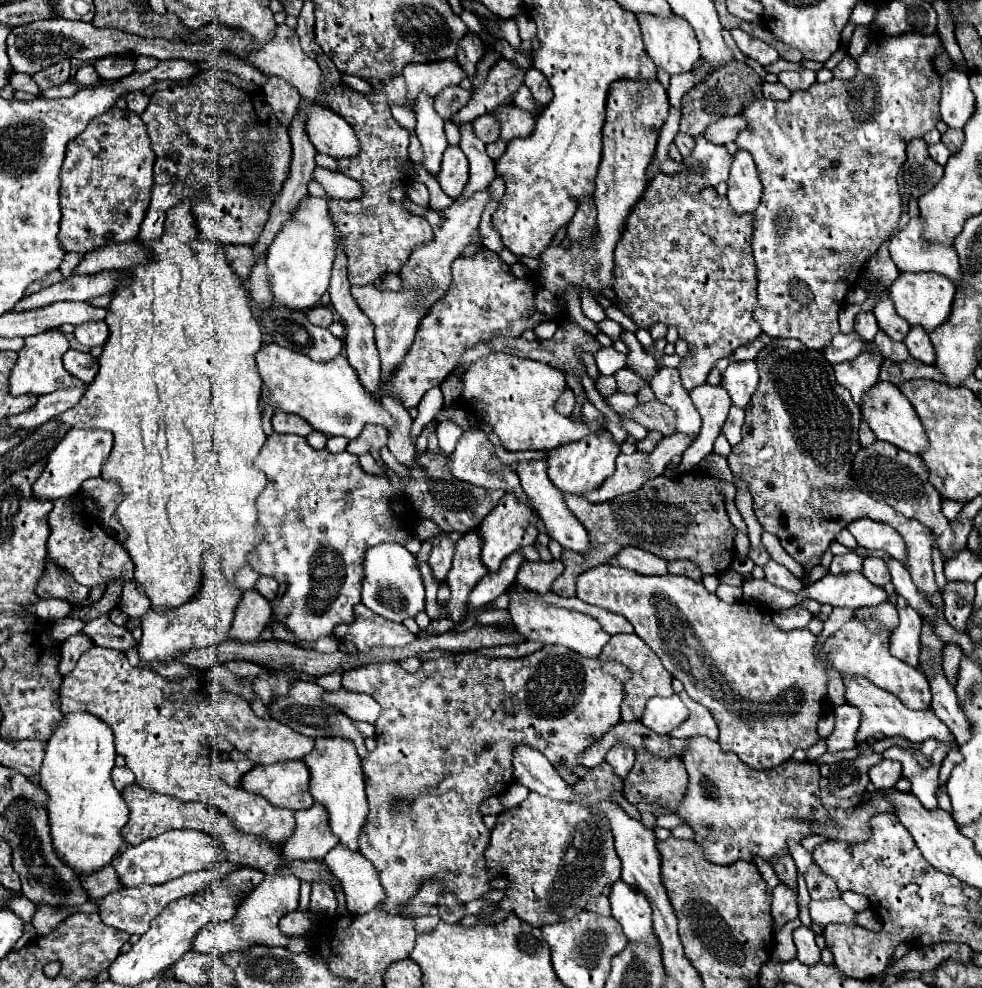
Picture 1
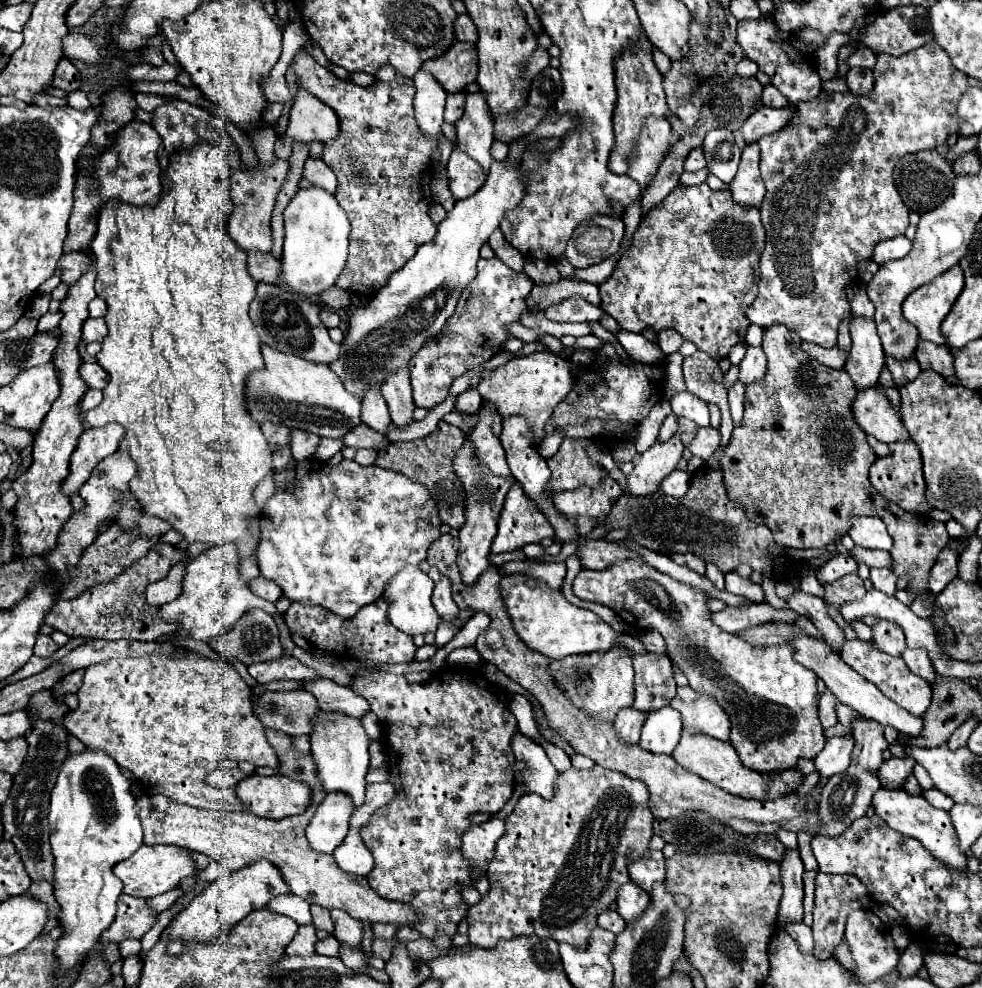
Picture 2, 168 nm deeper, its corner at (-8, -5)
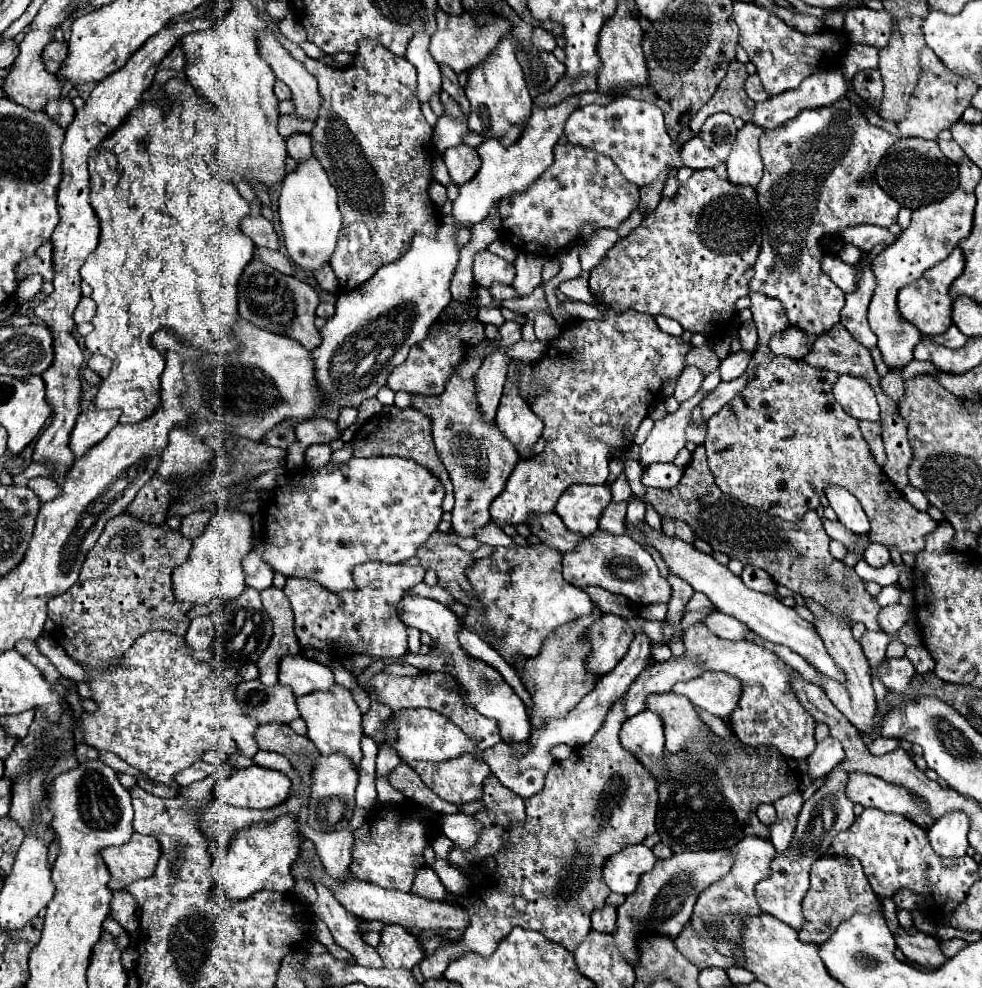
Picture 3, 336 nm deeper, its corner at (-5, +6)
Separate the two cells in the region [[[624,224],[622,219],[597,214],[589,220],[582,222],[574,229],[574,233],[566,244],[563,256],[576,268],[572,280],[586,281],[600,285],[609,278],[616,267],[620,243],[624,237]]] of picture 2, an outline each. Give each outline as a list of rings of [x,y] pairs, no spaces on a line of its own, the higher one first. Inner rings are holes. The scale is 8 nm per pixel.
[[[597,214],[574,229],[563,256],[576,269],[601,264],[619,253],[624,230],[622,219]]]
[[[617,254],[610,258],[606,258],[606,260],[603,260],[601,264],[595,264],[594,266],[586,269],[576,269],[574,276],[571,279],[600,285],[609,278],[610,274],[613,273],[620,257],[621,255]]]

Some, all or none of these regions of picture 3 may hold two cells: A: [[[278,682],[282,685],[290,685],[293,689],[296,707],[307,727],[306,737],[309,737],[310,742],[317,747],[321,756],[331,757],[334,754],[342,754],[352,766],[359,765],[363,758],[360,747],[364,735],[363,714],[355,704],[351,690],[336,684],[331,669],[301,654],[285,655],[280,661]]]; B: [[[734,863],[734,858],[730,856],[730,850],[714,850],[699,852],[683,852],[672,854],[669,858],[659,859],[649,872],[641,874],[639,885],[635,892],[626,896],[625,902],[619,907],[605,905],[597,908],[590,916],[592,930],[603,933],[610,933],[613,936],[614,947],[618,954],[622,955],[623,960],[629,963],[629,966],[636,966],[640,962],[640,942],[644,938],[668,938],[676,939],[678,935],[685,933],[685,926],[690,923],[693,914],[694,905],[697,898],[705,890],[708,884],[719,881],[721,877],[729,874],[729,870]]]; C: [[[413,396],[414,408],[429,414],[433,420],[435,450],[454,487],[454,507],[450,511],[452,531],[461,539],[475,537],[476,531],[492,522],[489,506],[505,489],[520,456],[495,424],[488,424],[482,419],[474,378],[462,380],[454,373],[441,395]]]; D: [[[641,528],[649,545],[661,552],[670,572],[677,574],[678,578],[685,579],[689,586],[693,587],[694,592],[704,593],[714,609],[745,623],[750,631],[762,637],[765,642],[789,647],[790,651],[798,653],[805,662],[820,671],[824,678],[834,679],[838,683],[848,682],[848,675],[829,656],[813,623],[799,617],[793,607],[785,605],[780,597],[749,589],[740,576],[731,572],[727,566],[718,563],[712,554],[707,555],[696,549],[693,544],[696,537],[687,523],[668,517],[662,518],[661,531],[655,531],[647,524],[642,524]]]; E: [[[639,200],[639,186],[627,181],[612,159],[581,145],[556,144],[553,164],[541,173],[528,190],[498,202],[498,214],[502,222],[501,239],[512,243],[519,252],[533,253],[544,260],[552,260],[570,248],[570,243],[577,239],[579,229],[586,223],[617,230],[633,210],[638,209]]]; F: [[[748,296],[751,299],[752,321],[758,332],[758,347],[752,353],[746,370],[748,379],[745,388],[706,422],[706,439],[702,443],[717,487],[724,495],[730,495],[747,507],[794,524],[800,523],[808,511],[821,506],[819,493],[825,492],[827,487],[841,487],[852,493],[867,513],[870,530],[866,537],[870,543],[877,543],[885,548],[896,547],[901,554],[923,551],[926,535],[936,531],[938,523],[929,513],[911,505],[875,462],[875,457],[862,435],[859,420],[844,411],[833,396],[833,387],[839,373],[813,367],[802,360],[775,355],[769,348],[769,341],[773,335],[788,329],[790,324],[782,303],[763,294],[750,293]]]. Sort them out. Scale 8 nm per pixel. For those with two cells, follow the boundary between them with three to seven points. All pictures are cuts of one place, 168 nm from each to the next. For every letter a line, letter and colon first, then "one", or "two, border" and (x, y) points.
A: two, border (336, 685), (327, 691), (318, 690), (296, 697)
B: two, border (616, 907), (615, 926), (610, 933)
C: one
D: two, border (662, 529), (669, 537), (680, 538), (693, 545)
E: one
F: one

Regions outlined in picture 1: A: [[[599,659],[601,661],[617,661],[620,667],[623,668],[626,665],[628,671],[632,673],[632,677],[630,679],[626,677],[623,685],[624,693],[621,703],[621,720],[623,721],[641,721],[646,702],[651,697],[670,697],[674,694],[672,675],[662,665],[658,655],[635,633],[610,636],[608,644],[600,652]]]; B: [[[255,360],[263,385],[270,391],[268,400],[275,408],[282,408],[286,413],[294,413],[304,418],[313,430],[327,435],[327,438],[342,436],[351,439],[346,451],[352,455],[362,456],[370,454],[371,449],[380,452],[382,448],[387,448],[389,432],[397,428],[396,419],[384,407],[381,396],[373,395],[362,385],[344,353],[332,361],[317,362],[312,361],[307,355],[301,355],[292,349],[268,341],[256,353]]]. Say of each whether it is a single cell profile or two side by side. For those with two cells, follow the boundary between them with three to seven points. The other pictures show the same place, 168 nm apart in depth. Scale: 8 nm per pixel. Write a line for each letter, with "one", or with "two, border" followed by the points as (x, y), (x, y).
A: one
B: two, border (389, 431), (382, 425), (367, 424), (351, 440)

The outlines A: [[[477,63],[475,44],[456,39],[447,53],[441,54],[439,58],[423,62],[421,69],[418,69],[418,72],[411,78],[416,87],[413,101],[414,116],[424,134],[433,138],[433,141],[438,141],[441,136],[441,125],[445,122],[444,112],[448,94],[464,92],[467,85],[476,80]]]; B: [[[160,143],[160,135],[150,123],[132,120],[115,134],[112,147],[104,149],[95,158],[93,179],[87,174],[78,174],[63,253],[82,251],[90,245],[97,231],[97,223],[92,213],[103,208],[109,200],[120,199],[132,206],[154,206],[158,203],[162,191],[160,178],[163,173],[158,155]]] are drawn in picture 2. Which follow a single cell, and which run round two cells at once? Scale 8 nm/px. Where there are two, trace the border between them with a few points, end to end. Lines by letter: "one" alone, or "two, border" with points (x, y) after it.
A: two, border (421, 69), (428, 72), (448, 93)
B: one

